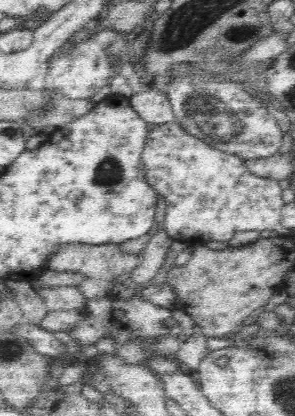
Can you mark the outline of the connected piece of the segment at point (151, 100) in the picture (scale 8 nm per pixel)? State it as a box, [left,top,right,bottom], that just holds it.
[129,86,175,125]

